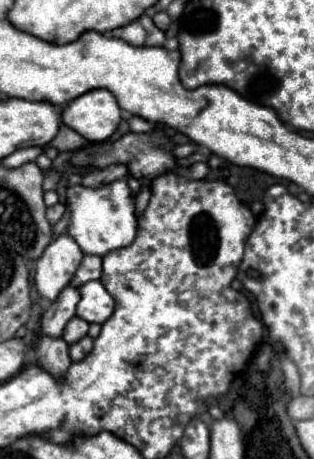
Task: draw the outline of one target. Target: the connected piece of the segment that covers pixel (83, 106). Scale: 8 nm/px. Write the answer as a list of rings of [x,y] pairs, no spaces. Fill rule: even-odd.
[[[99,88],[85,92],[63,108],[63,124],[87,142],[109,140],[121,122],[121,108],[111,92]]]

